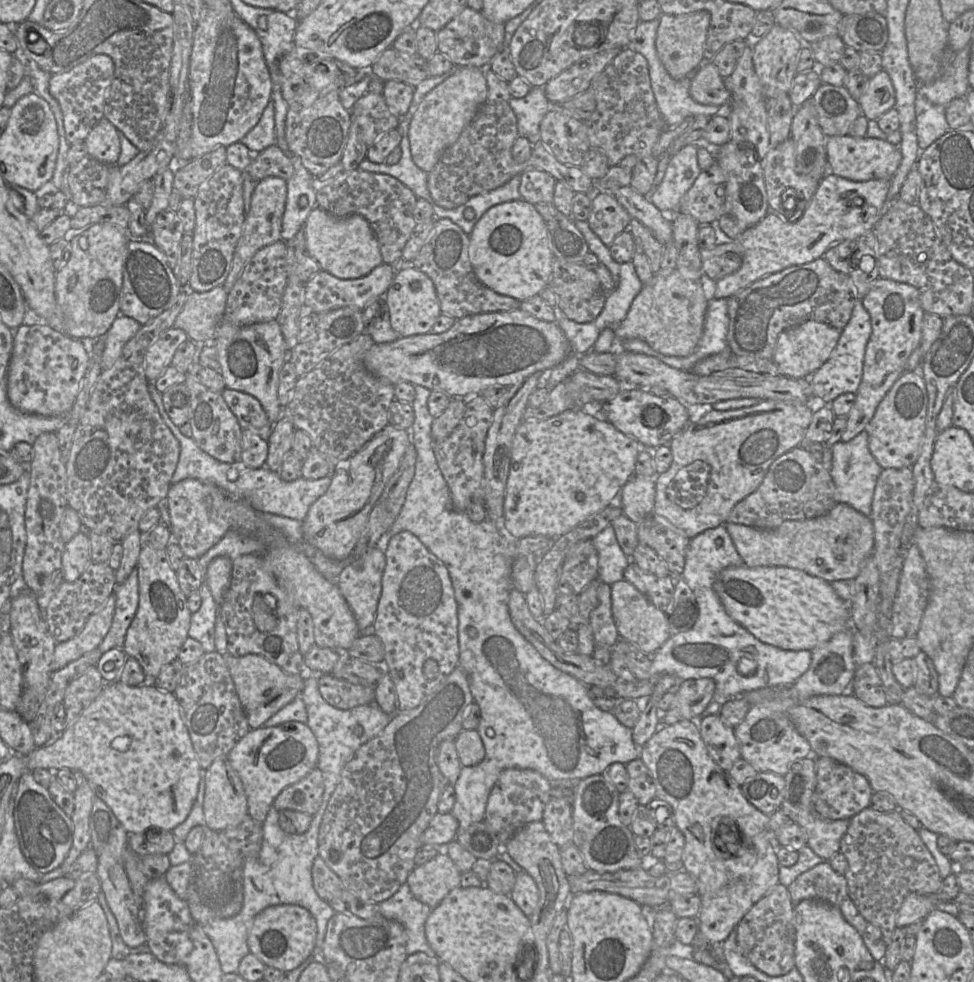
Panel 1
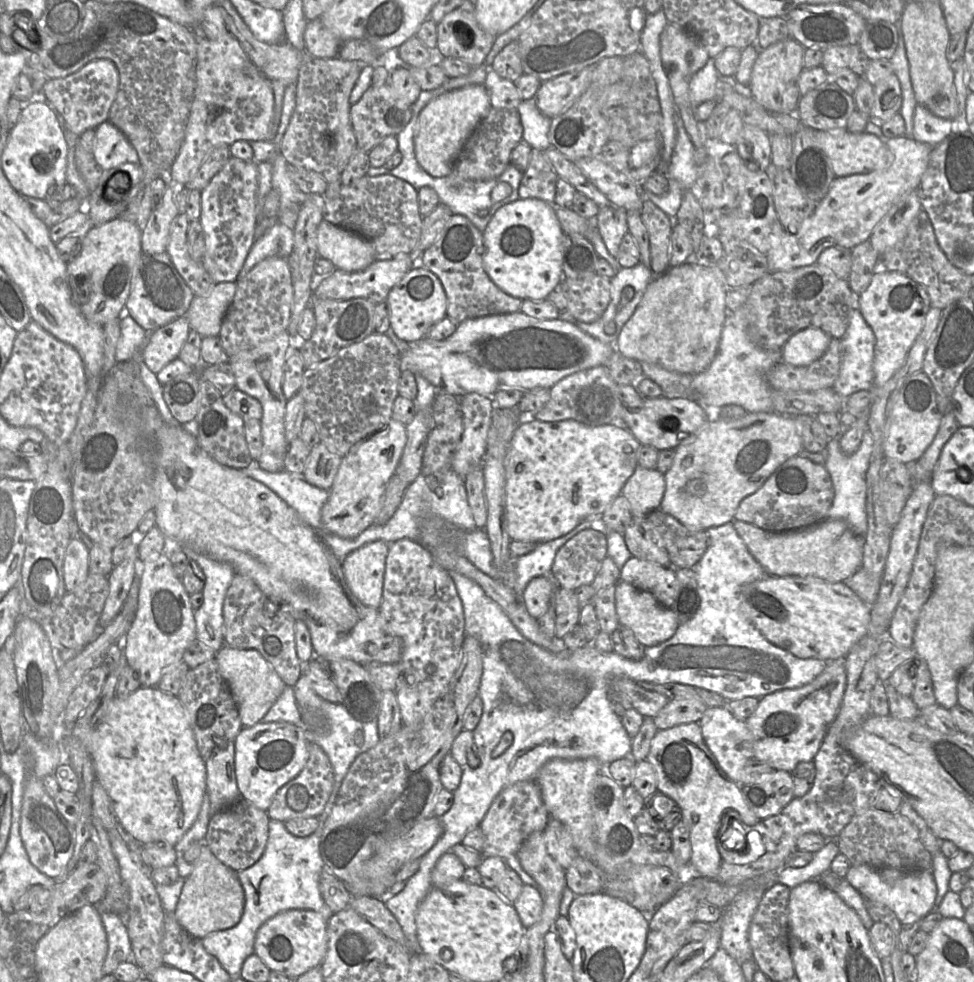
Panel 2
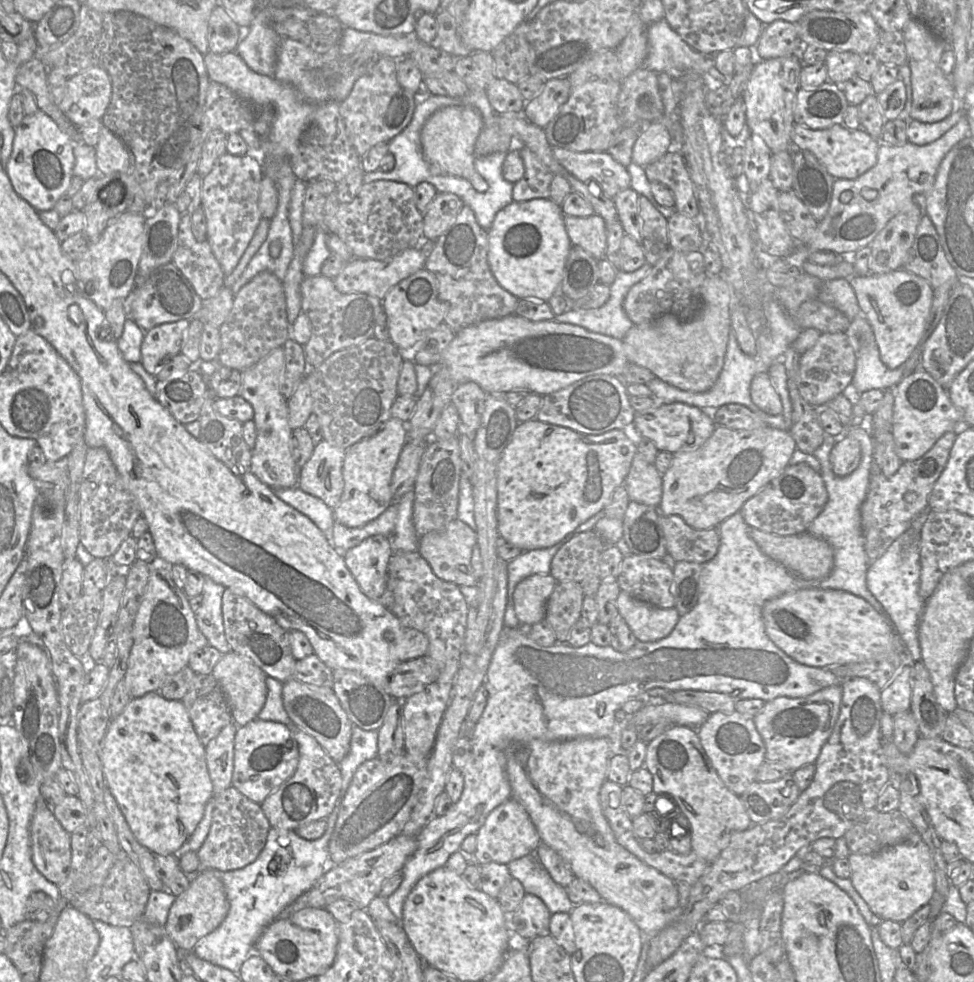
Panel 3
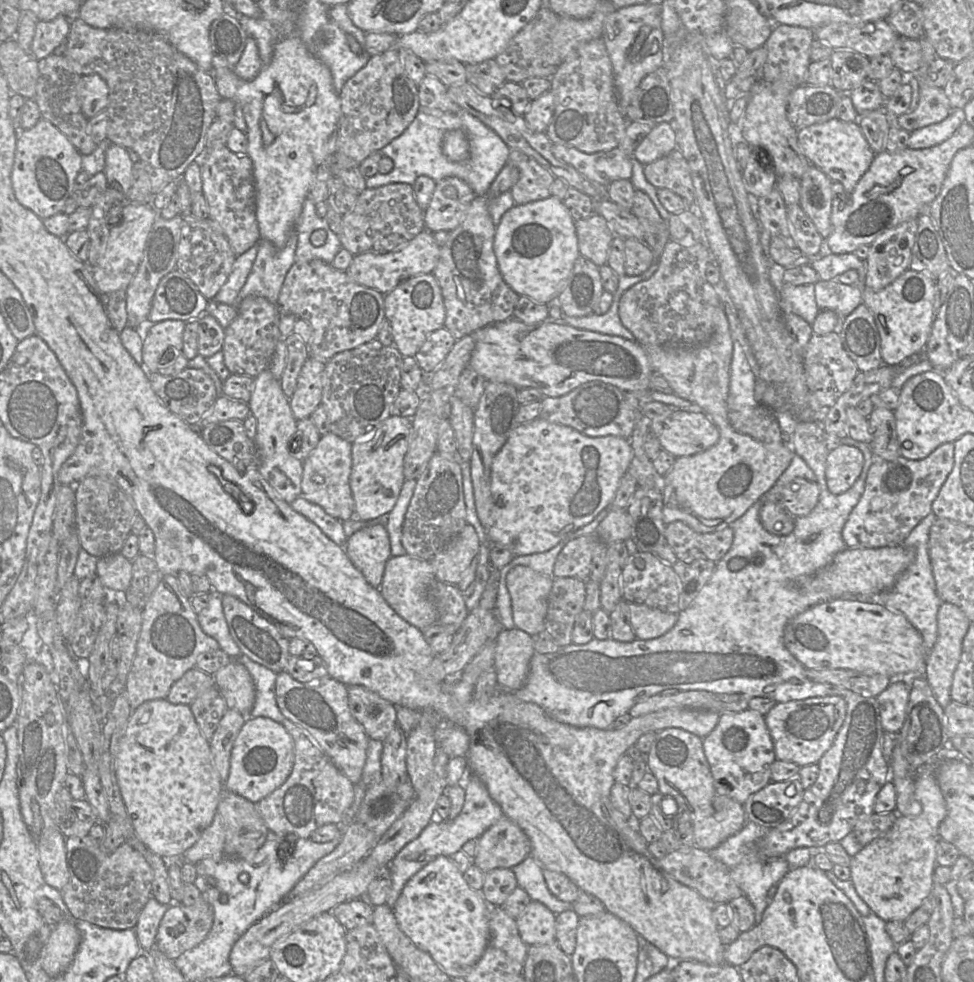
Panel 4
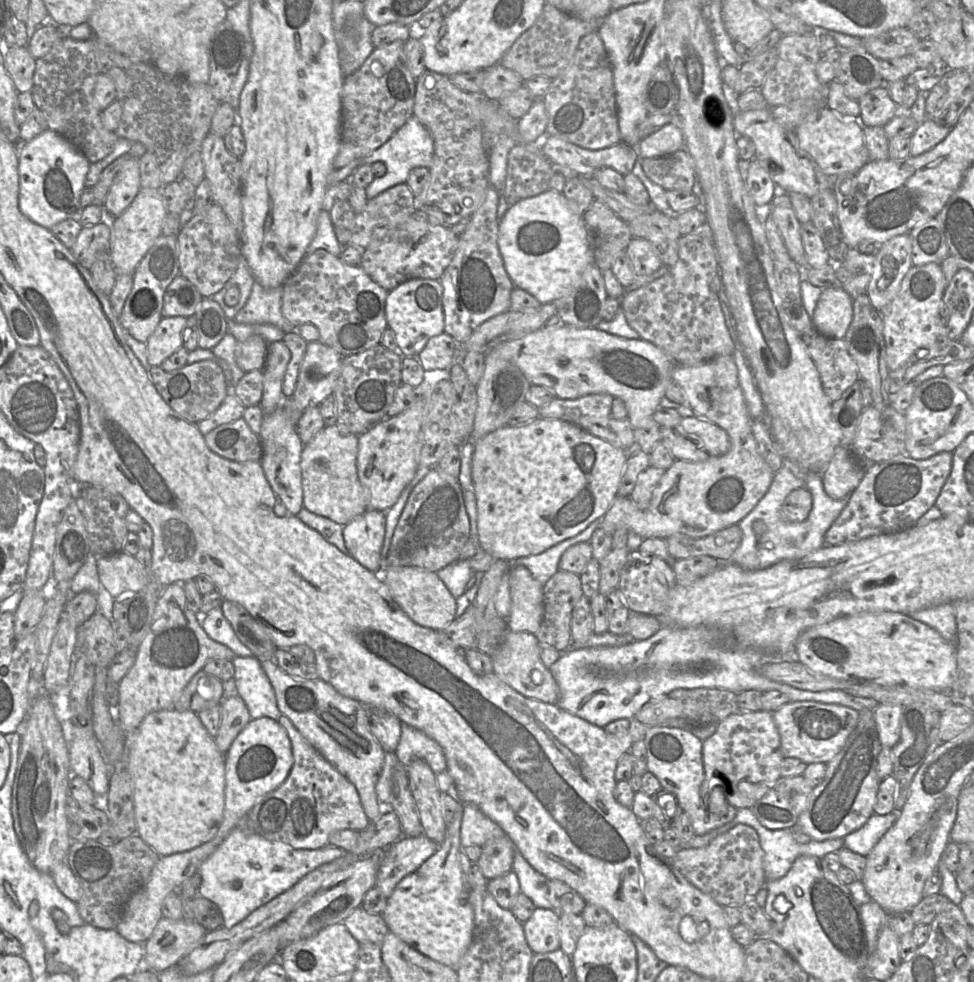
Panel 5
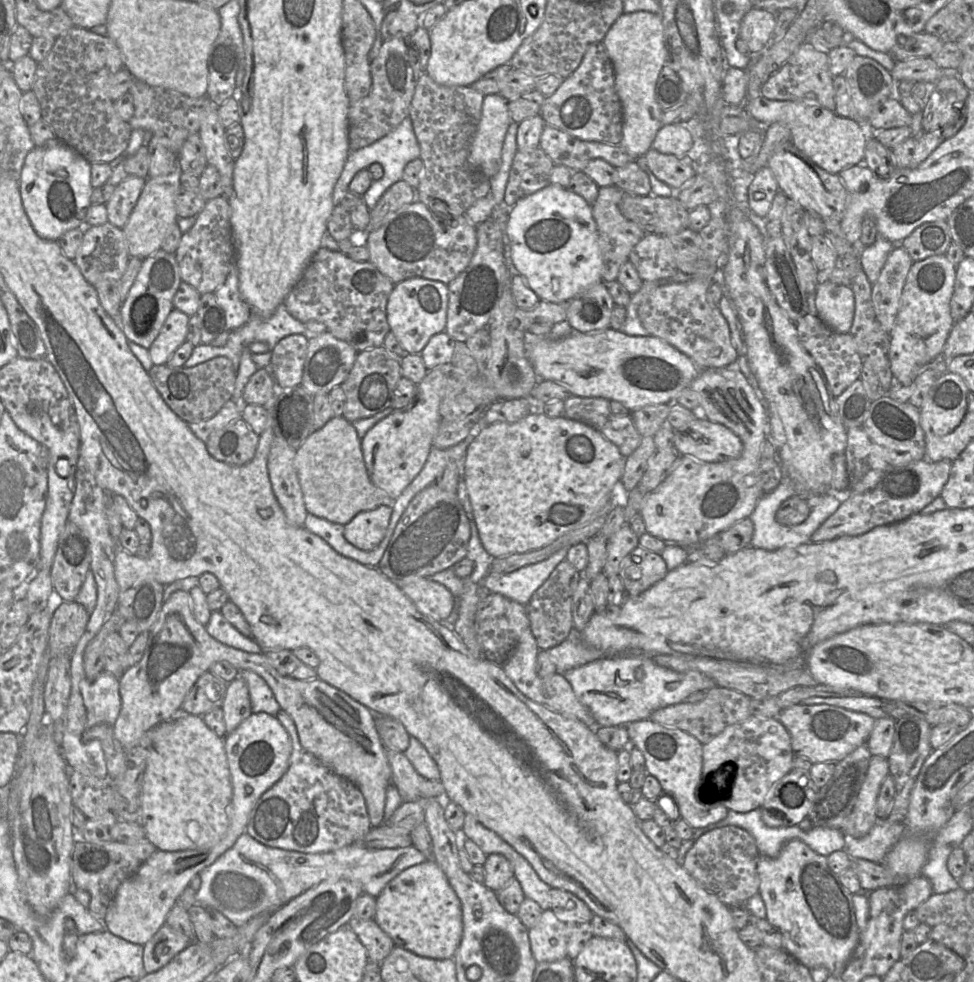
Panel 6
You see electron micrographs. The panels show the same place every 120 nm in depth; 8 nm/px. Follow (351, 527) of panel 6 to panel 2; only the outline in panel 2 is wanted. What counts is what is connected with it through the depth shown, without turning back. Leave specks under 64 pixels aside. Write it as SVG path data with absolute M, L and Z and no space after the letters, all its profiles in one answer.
M374 541L354 550L342 561L350 590L362 604L374 609L379 609L382 602L389 547L385 541Z

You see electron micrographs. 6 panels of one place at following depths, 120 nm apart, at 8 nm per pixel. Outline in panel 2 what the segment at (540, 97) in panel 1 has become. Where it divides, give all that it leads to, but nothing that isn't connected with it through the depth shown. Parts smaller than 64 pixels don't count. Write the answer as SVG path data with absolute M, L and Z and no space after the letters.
M535 97L521 101L516 110L523 126L522 140L528 143L532 149L545 152L551 147L549 142L551 119L539 111Z

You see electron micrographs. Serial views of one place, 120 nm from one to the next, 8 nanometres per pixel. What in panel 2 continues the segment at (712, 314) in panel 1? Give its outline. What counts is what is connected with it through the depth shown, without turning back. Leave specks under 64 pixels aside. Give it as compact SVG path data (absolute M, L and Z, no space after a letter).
M746 305L728 312L715 358L710 366L699 374L670 372L655 364L639 362L643 376L655 382L667 398L695 400L696 403L723 407L729 404L742 406L748 413L774 412L772 391L767 373L782 362L781 351L764 350L749 337L750 308Z

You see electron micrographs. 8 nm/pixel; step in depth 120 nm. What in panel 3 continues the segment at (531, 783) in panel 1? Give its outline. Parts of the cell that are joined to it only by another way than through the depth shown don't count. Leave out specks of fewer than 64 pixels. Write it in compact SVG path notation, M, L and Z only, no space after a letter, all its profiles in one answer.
M510 797L487 816L476 833L477 847L472 862L481 866L490 862L508 864L513 860L533 854L541 843L538 831L524 806Z

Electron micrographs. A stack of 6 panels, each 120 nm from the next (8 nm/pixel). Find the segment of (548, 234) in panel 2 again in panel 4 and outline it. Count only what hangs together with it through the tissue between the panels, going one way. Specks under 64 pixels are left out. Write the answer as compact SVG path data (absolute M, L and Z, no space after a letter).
M552 195L510 208L496 227L493 249L505 283L519 296L546 305L557 301L580 256L575 220L563 200Z

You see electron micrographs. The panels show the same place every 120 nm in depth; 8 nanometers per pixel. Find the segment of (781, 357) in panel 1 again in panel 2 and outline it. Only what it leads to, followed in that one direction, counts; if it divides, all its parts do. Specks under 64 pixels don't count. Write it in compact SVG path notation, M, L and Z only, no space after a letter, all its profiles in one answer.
M819 328L803 329L784 344L782 362L797 367L808 366L825 353L831 340L832 337Z

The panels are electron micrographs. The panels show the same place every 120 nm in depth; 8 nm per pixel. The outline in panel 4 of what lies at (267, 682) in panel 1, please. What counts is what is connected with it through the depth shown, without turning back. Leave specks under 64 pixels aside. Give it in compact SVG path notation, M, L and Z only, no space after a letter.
M235 658L218 670L214 679L228 709L250 717L255 702L255 686L247 668Z

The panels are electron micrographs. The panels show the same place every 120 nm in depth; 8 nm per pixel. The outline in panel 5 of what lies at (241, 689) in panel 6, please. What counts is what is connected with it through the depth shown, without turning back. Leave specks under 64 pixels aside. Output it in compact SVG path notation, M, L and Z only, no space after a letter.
M238 695L225 696L221 702L221 721L214 738L222 754L226 754L232 742L251 720L244 700Z

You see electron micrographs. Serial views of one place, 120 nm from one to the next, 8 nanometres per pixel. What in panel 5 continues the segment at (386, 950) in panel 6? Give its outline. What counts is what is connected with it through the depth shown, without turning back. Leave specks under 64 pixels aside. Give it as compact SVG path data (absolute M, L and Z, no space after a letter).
M362 907L355 909L342 923L360 944L374 943L382 946L389 932L382 915L370 914Z

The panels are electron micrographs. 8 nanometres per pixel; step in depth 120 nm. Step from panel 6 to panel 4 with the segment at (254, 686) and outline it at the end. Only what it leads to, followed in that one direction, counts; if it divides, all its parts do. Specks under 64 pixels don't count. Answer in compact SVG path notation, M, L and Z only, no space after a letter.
M243 654L236 660L247 668L255 686L255 702L250 717L268 717L283 724L285 716L277 705L275 694L277 673Z

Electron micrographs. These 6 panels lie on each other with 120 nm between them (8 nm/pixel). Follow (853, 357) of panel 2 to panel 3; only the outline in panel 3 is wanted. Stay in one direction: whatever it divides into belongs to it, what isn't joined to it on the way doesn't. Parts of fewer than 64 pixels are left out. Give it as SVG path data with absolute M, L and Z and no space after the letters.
M877 343L865 345L856 356L852 382L843 393L854 405L857 403L856 397L863 392L871 389L892 389L906 375L904 368L889 369L883 364Z

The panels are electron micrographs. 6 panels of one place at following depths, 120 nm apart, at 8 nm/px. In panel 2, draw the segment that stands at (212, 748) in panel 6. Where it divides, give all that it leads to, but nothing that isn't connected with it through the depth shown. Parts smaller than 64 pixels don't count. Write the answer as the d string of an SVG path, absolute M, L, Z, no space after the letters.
M140 687L124 699L114 697L91 735L91 756L96 780L107 792L125 835L146 845L168 842L175 846L194 824L207 793L206 766L188 713L177 696L157 687Z

